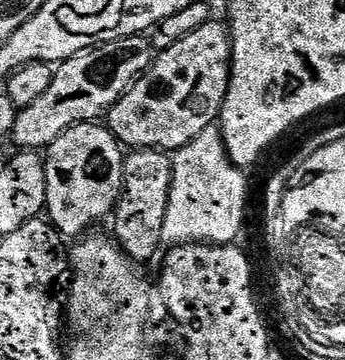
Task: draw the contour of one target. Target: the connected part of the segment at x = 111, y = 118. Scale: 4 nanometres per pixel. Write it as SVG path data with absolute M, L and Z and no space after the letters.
M218 19L204 23L202 35L190 35L166 52L160 52L153 64L106 114L105 121L112 133L124 146L135 151L172 151L191 145L211 124L220 120L223 102L231 88L231 67L233 64L233 42L231 34Z

